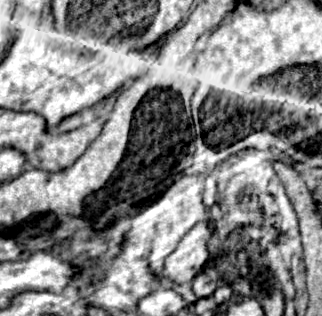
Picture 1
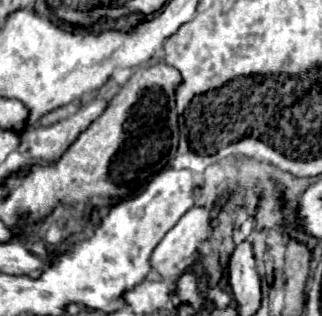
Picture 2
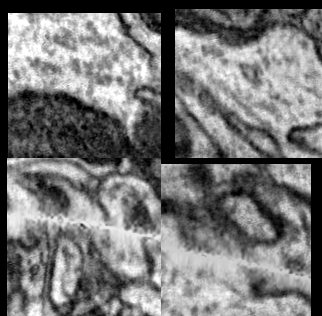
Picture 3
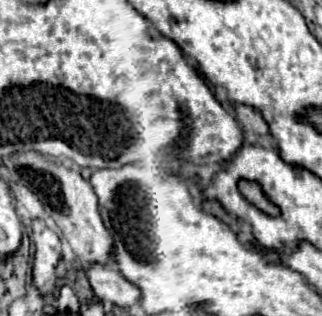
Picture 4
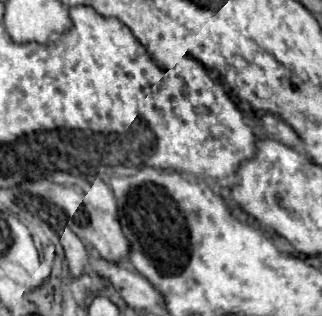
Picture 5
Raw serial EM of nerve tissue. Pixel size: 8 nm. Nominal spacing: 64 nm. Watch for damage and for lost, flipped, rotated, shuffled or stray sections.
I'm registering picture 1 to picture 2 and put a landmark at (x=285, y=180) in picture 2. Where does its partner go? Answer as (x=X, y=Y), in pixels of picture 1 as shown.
(x=299, y=177)

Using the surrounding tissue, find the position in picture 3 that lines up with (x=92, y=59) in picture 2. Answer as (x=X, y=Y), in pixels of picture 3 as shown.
(x=221, y=78)

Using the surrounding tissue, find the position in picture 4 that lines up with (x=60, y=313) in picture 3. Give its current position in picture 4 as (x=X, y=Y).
(x=37, y=304)

